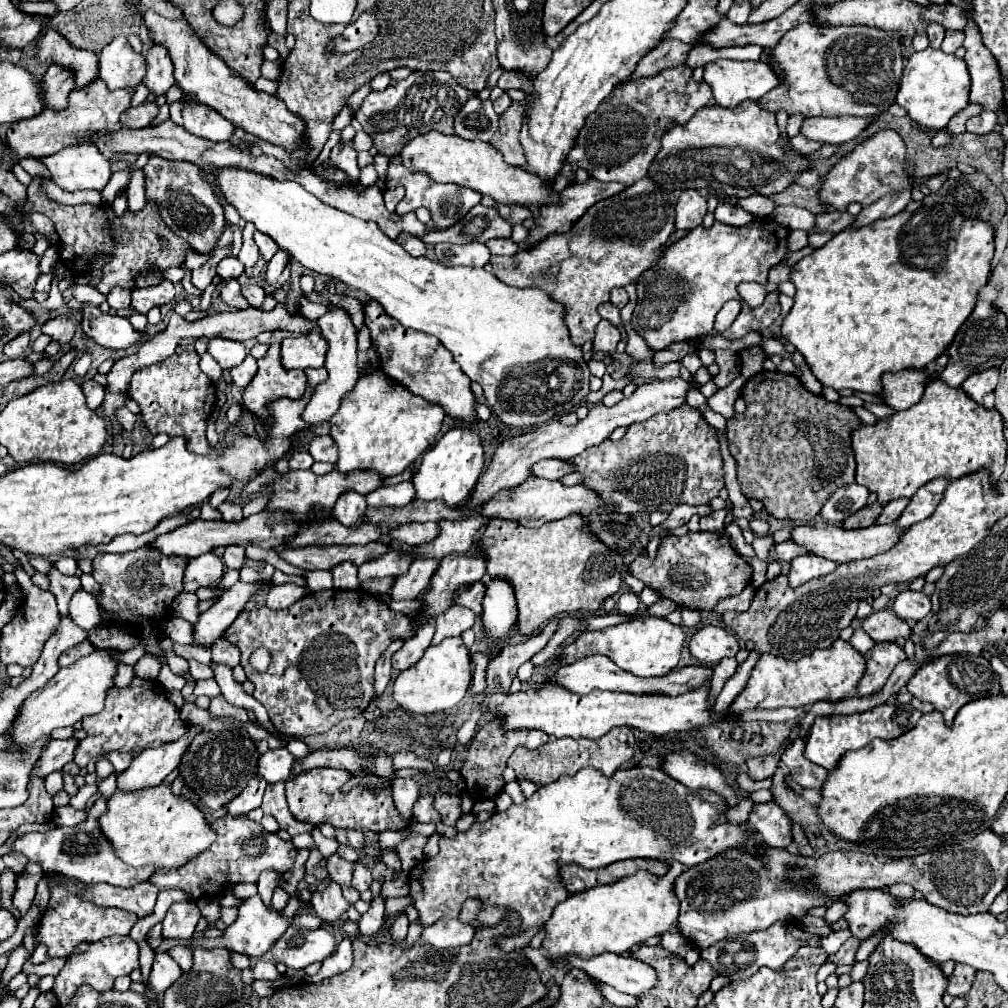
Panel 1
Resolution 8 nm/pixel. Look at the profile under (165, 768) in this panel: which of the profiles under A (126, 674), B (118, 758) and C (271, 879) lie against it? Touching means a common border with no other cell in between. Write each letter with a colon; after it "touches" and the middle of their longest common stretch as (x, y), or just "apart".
A: apart
B: touches (126, 768)
C: apart

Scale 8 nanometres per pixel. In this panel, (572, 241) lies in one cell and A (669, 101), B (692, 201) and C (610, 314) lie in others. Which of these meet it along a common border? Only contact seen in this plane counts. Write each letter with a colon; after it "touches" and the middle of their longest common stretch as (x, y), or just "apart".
A: touches (637, 180)
B: touches (674, 211)
C: touches (599, 306)

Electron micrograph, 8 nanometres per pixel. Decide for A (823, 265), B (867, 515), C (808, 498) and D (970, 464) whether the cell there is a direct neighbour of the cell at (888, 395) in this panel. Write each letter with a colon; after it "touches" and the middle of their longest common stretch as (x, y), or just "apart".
A: touches (895, 372)
B: apart
C: apart
D: touches (918, 401)

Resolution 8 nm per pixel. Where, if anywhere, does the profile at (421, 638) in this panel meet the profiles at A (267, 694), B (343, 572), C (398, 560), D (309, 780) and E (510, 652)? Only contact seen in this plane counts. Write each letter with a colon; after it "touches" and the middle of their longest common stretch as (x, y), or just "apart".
A: touches (410, 637)
B: apart
C: apart
D: apart
E: apart

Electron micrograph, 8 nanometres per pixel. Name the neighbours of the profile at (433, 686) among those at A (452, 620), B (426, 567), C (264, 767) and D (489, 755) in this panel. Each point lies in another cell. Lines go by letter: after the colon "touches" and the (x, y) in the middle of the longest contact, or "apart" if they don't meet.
A: touches (443, 639)
B: apart
C: apart
D: apart

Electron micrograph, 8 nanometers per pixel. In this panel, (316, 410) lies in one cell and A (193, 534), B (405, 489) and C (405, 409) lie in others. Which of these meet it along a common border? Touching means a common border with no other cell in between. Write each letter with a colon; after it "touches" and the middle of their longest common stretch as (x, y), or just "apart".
A: apart
B: apart
C: touches (343, 396)

